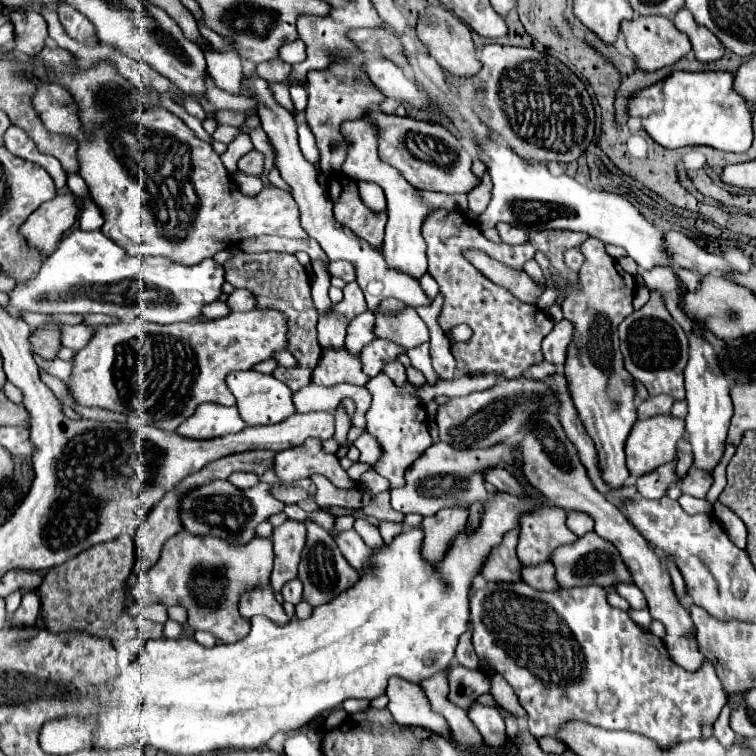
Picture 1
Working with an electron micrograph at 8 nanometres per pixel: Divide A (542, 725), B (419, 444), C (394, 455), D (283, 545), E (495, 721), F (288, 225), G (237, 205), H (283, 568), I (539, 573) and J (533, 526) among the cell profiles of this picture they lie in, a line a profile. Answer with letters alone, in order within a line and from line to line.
A
B C
D H
E
F G
I
J

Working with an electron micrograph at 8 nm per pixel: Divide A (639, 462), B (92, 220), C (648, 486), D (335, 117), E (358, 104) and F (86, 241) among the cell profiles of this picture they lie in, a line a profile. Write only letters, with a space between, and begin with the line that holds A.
A
B
C
D E
F

